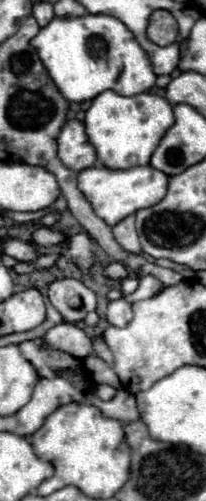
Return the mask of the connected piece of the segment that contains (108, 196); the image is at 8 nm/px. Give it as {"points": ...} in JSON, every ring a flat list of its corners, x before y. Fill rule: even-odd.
{"points":[[89,166,77,174,77,188,81,188,83,196,89,200,95,214,101,220,105,220,109,226,119,224,125,216,141,208,149,208,157,204,157,200,165,196,167,184,169,184,169,176,165,176,163,172,157,172,151,166,135,166,129,170,109,170,105,166,99,166,99,168]]}

